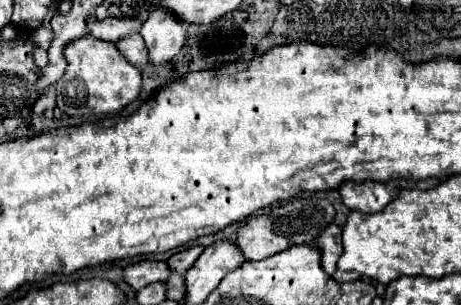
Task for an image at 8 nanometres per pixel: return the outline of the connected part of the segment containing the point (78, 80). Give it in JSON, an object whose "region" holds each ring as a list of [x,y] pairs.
{"region":[[[84,35],[72,41],[64,55],[68,59],[68,69],[62,79],[56,83],[56,105],[66,115],[98,115],[98,113],[120,113],[128,103],[136,101],[142,87],[140,71],[124,61],[124,55],[116,51],[116,45],[110,41],[100,41],[92,35]]]}

